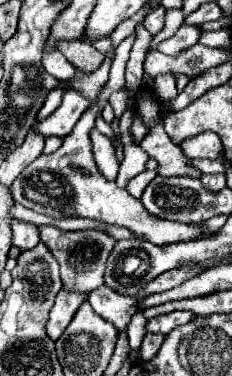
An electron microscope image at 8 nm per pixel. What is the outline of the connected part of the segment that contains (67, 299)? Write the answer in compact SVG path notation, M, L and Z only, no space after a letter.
M60 291L56 295L56 303L54 307L50 309L50 315L48 315L48 321L46 321L46 333L50 335L52 341L56 341L66 325L70 323L70 319L74 317L74 311L86 301L86 295L84 293L68 293L68 291Z

